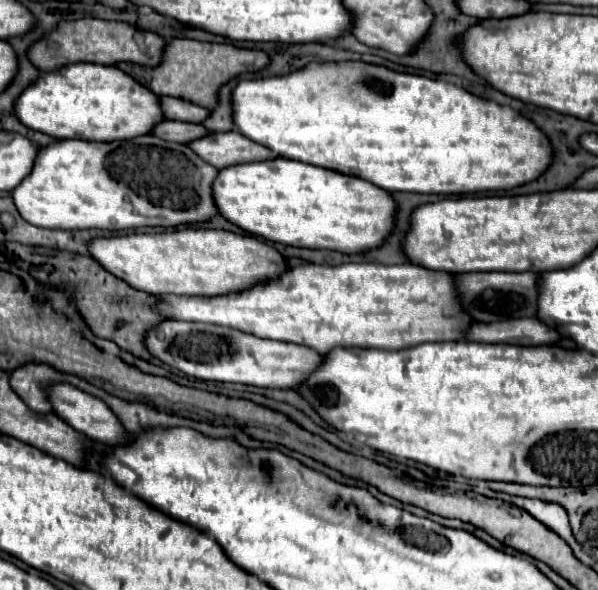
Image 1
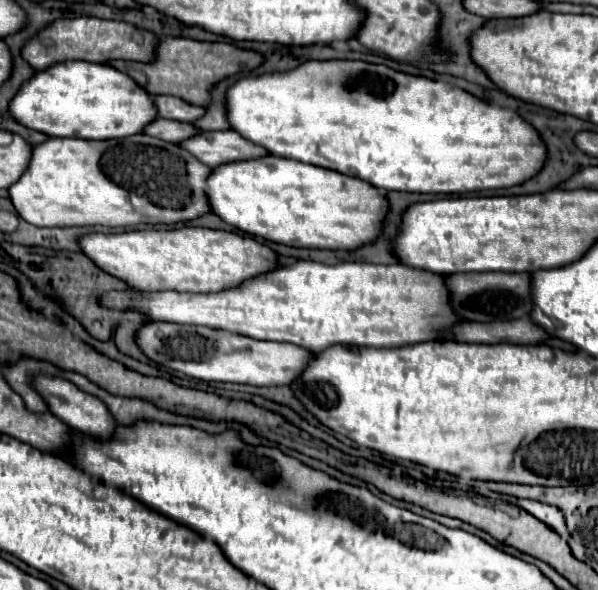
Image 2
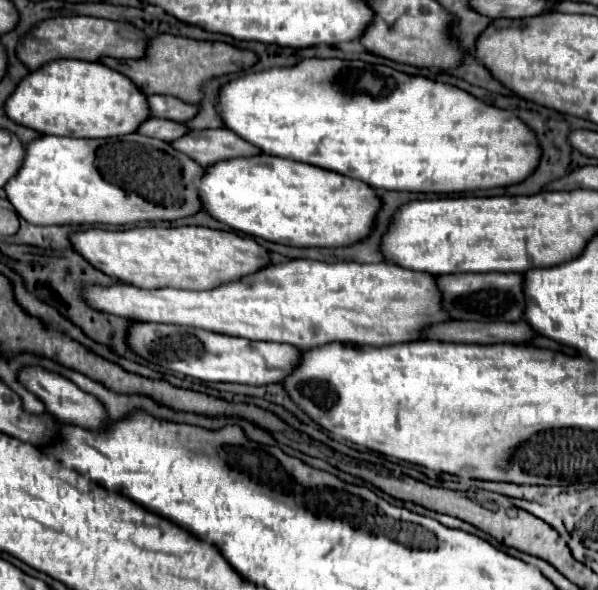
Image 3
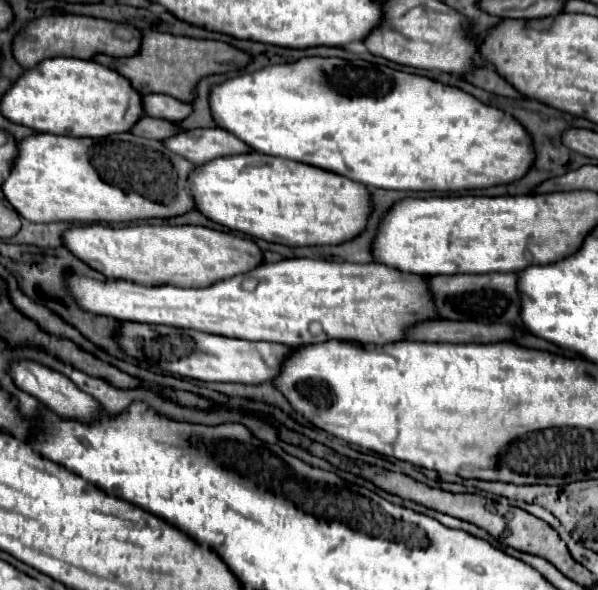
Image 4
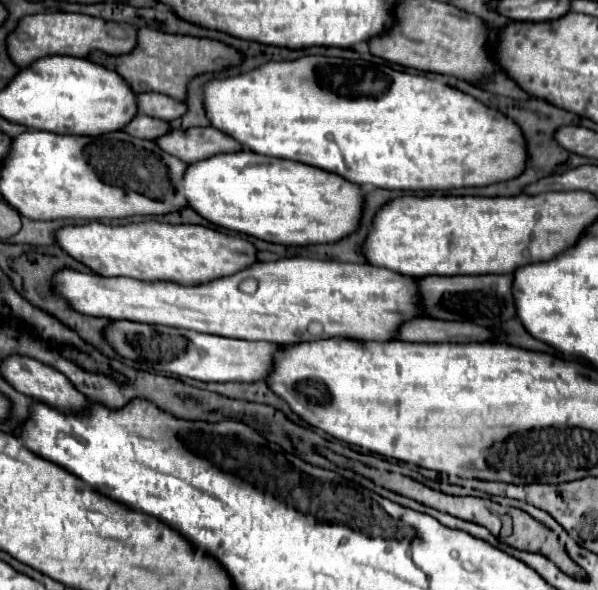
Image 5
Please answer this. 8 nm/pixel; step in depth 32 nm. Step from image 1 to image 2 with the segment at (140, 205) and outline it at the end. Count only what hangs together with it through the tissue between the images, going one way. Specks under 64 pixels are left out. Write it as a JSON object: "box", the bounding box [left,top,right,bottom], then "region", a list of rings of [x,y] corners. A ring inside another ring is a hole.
{"box":[8,134,212,228],"region":[[[136,134],[118,140],[82,140],[82,138],[50,138],[32,148],[32,160],[24,176],[8,190],[18,214],[34,226],[106,226],[126,228],[138,224],[176,224],[196,220],[210,214],[206,196],[206,180],[212,168],[178,144]]]}

